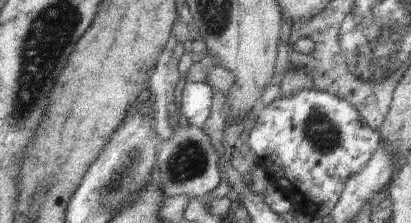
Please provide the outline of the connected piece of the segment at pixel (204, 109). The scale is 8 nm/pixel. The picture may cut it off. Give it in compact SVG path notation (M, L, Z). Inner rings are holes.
M199 78L185 82L181 91L180 109L186 122L203 128L211 116L211 106L215 100L214 88L201 82Z

